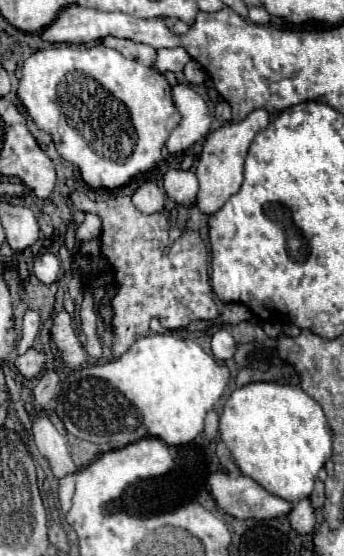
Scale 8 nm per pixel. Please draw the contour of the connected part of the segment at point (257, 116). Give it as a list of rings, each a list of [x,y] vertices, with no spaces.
[[[254,110],[246,120],[226,122],[206,138],[200,160],[198,160],[198,168],[196,168],[196,176],[200,182],[196,202],[204,214],[214,214],[216,210],[220,210],[224,206],[224,202],[230,196],[234,196],[240,190],[242,180],[244,180],[242,166],[244,166],[244,160],[248,154],[248,146],[254,140],[254,136],[258,132],[262,132],[268,124],[270,124],[270,114],[266,110]]]

